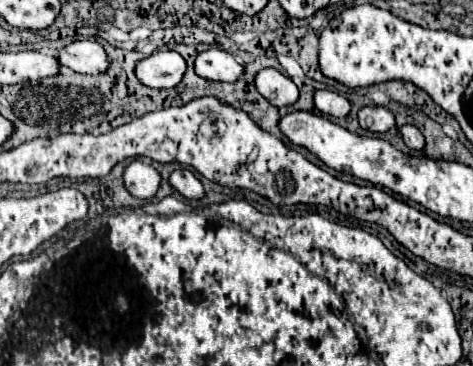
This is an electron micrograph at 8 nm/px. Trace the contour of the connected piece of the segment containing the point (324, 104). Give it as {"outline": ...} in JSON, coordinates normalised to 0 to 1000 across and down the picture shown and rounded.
{"outline":[[[670,246],[666,251],[666,290],[683,311],[696,311],[696,317],[708,317],[708,322],[725,322],[742,301],[742,284],[738,284],[734,268],[725,268],[721,257],[696,251],[696,246]]]}

